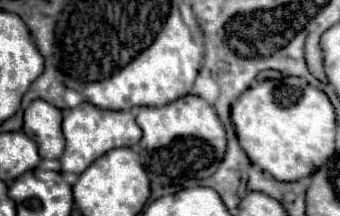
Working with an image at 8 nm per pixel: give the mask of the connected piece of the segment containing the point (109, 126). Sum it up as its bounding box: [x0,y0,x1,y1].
[61,101,141,173]

